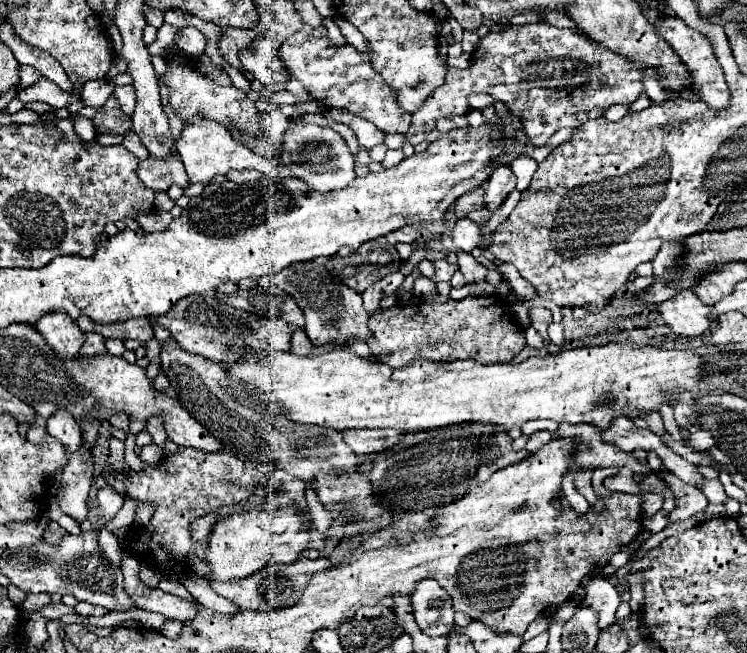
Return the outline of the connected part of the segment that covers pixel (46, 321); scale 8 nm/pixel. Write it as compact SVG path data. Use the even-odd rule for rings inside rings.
M50 313L50 317L42 317L36 329L46 337L46 343L58 353L58 357L76 357L84 345L84 333L74 321L70 321L70 317L66 317L66 313Z

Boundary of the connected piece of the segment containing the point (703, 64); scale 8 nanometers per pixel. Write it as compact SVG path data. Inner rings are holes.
M660 15L656 21L656 29L658 35L682 57L684 65L690 69L692 77L694 77L694 87L692 91L708 105L712 105L714 109L722 109L730 103L730 93L728 93L728 85L724 81L724 73L712 53L712 45L708 41L708 37L696 29L690 29L688 25L682 23L682 19L676 19L674 15Z

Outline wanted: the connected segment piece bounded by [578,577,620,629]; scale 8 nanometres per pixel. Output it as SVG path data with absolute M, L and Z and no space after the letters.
M592 577L586 585L586 599L578 605L590 605L590 609L598 613L598 627L606 629L614 623L614 613L620 605L620 595L608 579Z

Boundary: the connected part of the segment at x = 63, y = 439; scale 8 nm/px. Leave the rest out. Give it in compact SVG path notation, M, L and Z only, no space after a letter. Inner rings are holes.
M58 409L58 411L50 417L50 421L48 421L48 425L46 425L46 431L48 431L52 437L56 437L56 439L66 447L68 455L78 449L78 443L82 443L80 425L78 425L78 423L74 421L74 417L70 417L70 413L64 411L64 409Z

